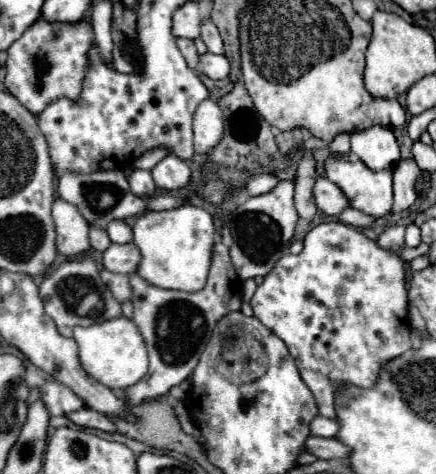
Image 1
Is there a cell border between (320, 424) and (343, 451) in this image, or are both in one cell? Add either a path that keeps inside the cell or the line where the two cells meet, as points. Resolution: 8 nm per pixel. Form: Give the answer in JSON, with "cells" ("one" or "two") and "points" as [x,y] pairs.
{"cells":"two","points":[[310,435],[320,436],[323,438],[335,437]]}

